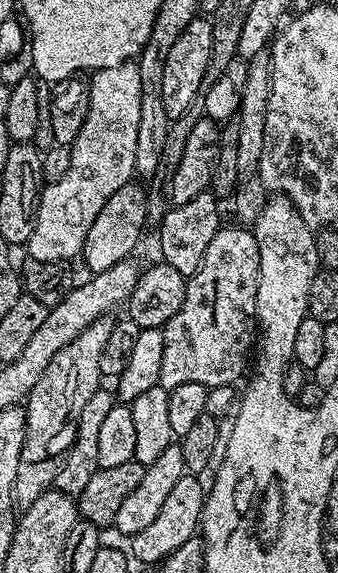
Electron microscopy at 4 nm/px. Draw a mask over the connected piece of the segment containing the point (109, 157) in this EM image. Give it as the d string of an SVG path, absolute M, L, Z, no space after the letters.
M126 63L124 65L116 65L110 69L99 69L92 74L89 81L89 110L87 111L87 119L83 119L83 127L79 131L79 135L74 139L70 148L71 167L67 171L67 175L63 175L63 179L59 179L59 183L48 183L41 190L41 199L37 203L37 218L35 219L35 227L31 231L31 239L27 246L28 256L34 261L60 261L62 263L72 262L72 257L82 252L85 248L85 240L87 239L87 231L91 231L91 225L95 223L95 215L99 215L99 211L103 211L103 203L107 203L107 199L111 199L111 195L115 195L115 191L119 191L119 187L130 184L135 177L135 139L139 136L139 71L136 64Z

